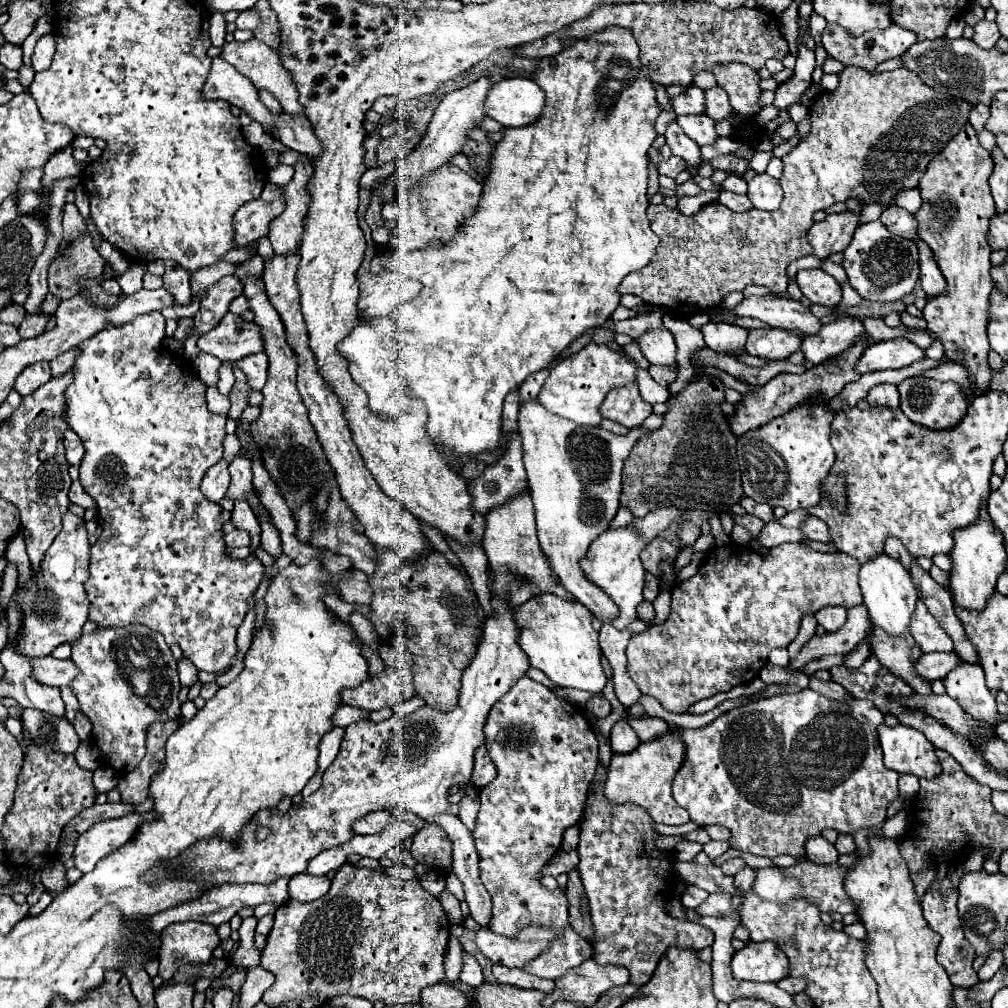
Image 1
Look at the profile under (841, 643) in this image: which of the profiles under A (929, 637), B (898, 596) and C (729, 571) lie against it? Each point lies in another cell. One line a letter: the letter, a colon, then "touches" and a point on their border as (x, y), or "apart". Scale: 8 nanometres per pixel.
A: apart
B: touches (868, 613)
C: touches (855, 605)

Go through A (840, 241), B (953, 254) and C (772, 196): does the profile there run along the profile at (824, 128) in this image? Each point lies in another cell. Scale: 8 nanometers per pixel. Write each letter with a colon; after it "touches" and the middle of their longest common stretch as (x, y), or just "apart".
A: touches (805, 237)
B: touches (939, 153)
C: touches (780, 202)

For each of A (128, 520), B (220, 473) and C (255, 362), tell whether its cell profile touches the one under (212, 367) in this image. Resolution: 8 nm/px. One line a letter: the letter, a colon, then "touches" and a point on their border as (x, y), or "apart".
A: touches (196, 374)
B: apart
C: apart

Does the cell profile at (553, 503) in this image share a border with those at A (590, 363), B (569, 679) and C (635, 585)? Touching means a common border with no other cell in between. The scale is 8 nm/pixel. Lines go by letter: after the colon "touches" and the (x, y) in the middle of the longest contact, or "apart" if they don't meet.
A: touches (564, 416)
B: touches (586, 607)
C: touches (598, 586)

